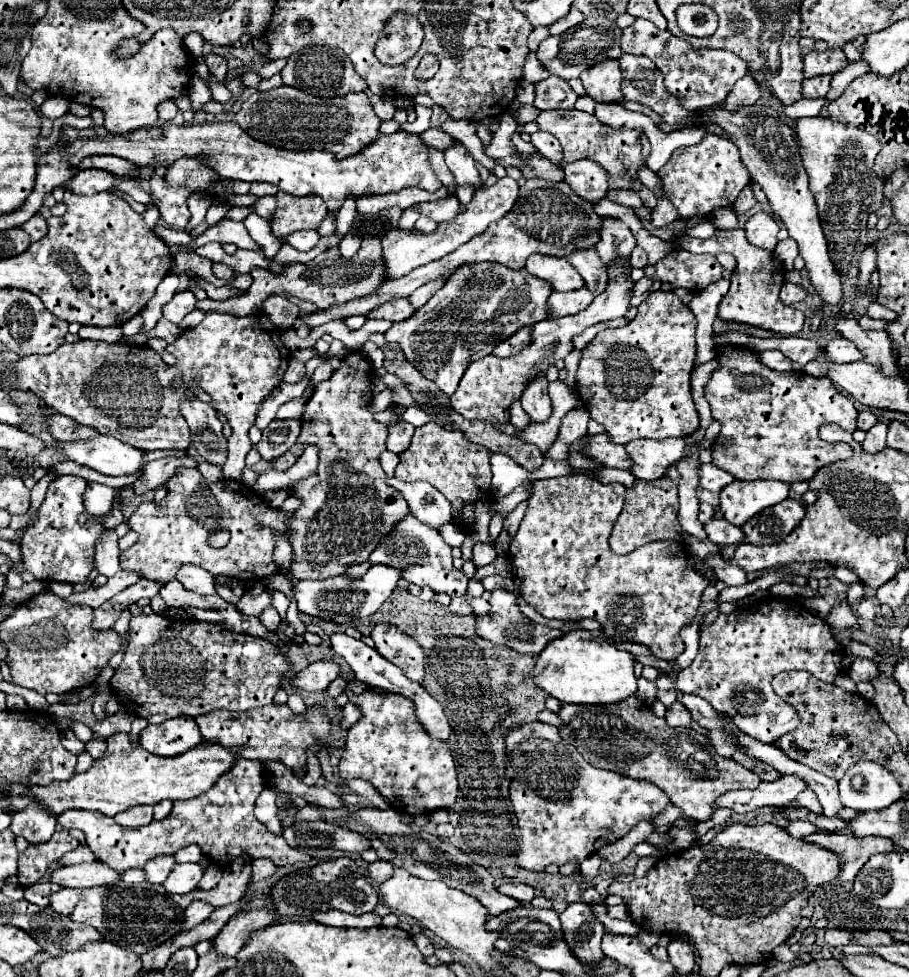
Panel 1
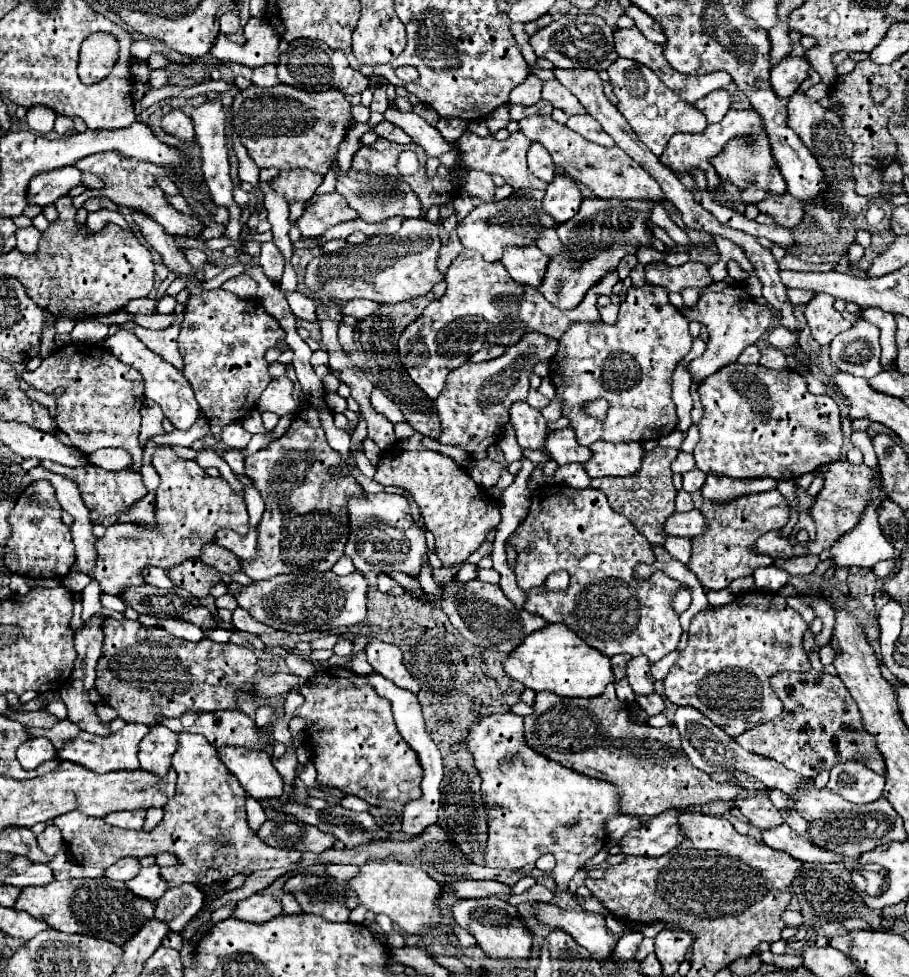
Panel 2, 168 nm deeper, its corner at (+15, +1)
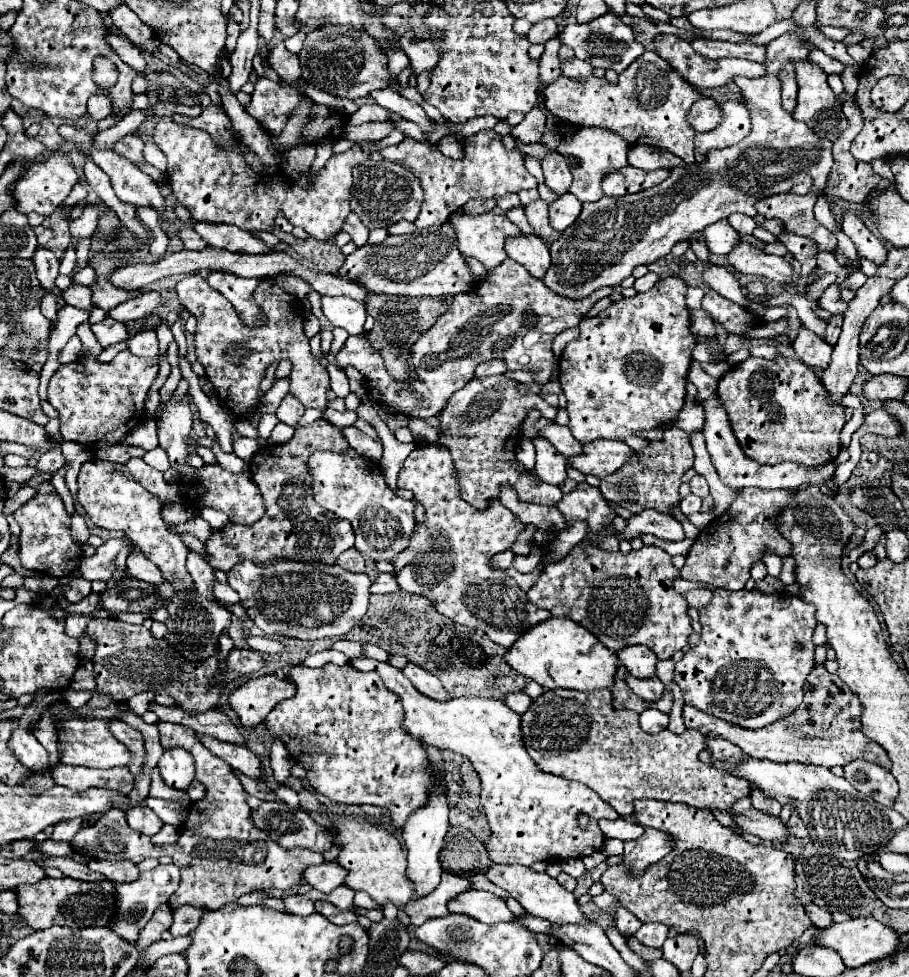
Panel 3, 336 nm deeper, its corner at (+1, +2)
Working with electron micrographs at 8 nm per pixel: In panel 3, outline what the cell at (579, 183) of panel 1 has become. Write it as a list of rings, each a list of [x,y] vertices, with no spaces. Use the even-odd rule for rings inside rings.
[[[572,194],[560,196],[550,204],[550,226],[558,232],[566,230],[578,218],[580,208],[582,208],[582,202],[576,196]]]

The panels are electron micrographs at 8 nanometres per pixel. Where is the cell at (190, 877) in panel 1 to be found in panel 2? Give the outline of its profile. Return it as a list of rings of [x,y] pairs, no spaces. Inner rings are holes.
[[[150,865],[146,869],[140,869],[140,873],[126,883],[128,889],[132,889],[132,893],[144,899],[160,899],[168,889],[168,883],[162,879],[160,869],[162,869],[160,865]]]

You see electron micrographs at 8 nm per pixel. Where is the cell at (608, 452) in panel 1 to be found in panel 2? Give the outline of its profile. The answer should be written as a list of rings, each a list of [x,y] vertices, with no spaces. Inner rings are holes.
[[[560,429],[548,435],[548,451],[558,465],[566,463],[586,463],[592,457],[588,447],[582,447],[576,441],[576,433],[572,429]]]

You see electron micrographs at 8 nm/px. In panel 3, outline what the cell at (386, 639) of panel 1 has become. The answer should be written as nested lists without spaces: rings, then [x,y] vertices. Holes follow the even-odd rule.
[[[408,664],[402,672],[404,672],[404,676],[416,686],[416,690],[422,692],[424,696],[428,696],[428,698],[432,698],[432,700],[440,700],[440,702],[452,700],[452,694],[444,690],[442,682],[440,682],[434,674],[426,672],[424,668],[420,668],[420,666],[416,666],[416,664]]]

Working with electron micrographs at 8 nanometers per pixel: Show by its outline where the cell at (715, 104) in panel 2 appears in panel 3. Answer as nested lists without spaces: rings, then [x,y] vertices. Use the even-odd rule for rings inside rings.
[[[700,98],[690,108],[688,120],[696,132],[710,132],[716,128],[716,124],[720,124],[722,114],[718,112],[718,104],[712,98]]]

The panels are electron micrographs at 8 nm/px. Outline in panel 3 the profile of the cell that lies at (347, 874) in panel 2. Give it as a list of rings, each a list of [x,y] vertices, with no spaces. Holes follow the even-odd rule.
[[[324,862],[320,866],[310,866],[302,872],[302,878],[316,890],[320,892],[332,892],[334,888],[338,888],[344,878],[346,878],[346,870],[342,866],[338,866],[336,862]]]

